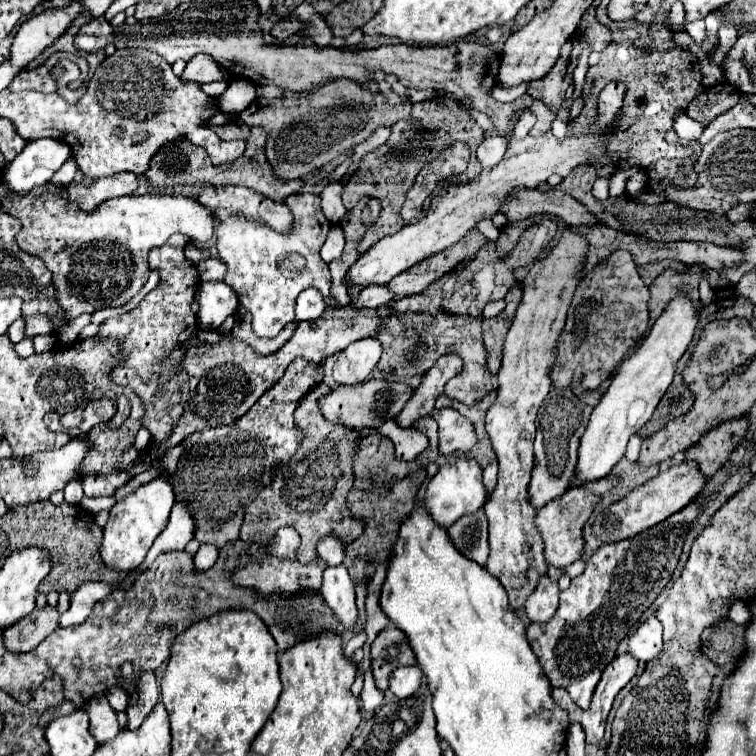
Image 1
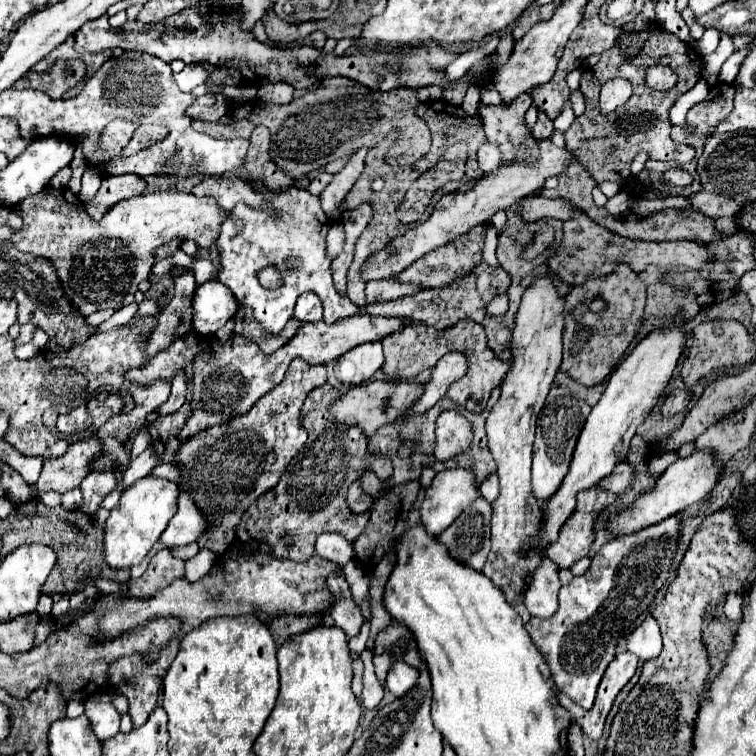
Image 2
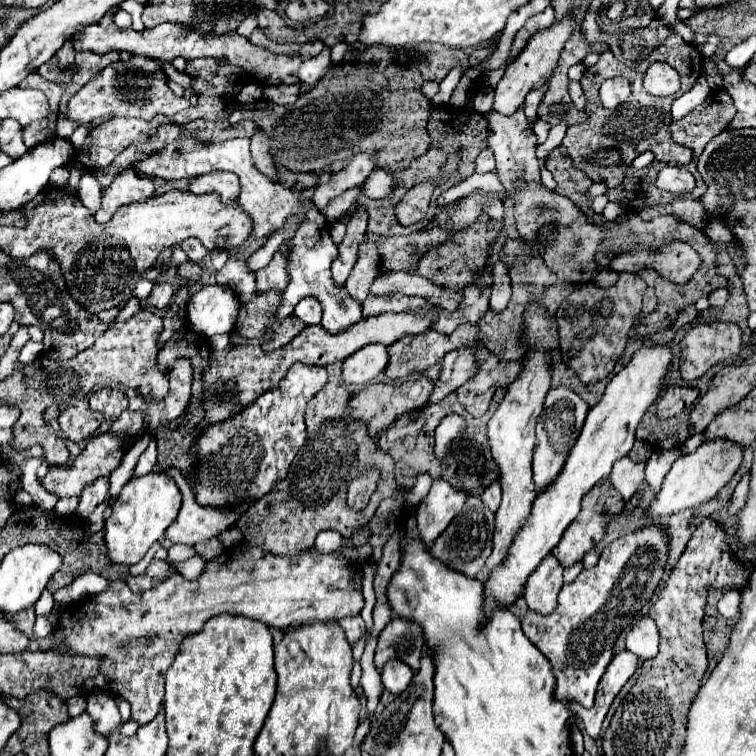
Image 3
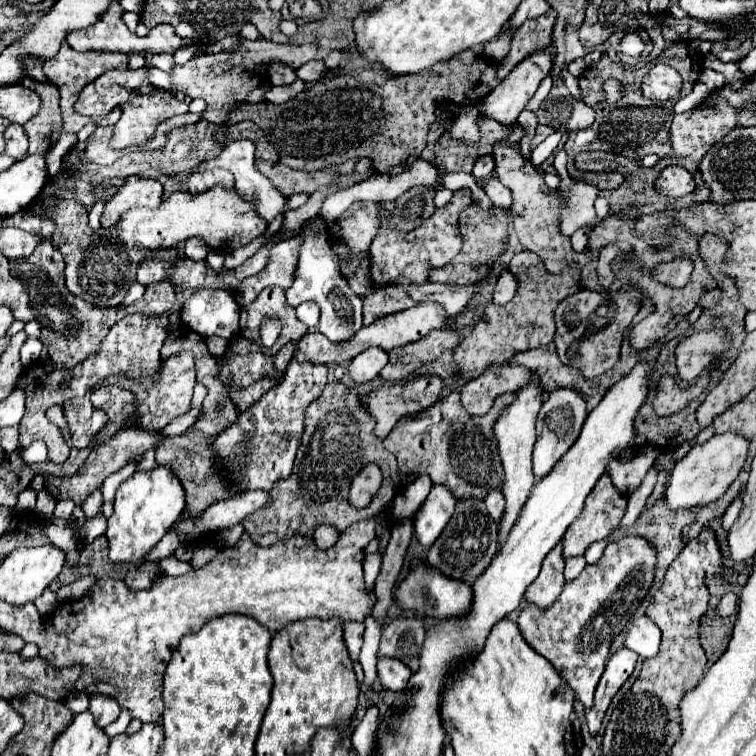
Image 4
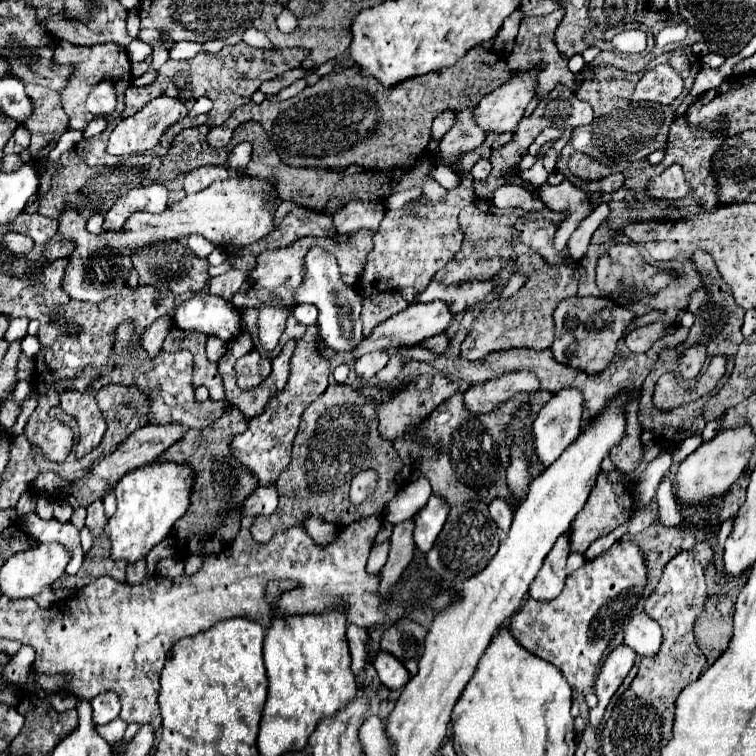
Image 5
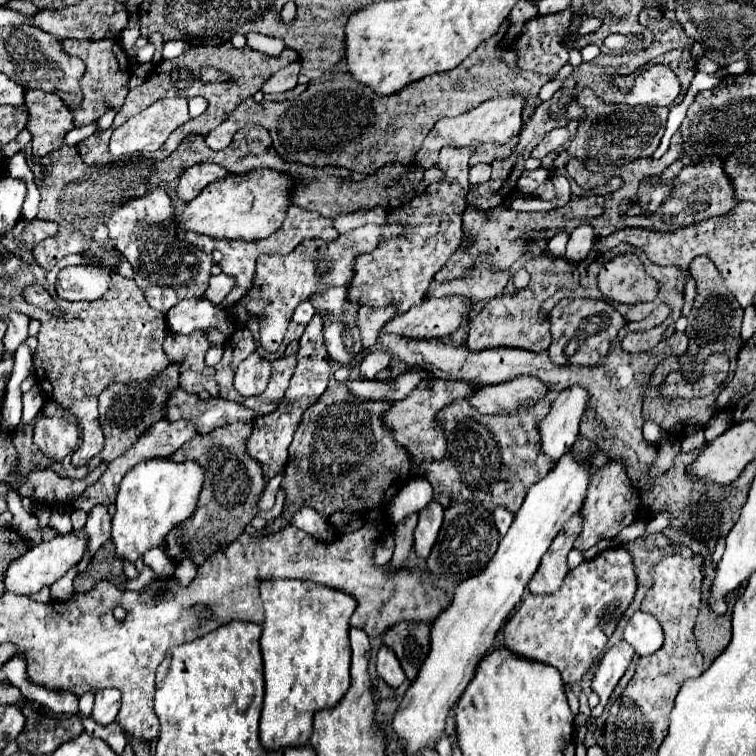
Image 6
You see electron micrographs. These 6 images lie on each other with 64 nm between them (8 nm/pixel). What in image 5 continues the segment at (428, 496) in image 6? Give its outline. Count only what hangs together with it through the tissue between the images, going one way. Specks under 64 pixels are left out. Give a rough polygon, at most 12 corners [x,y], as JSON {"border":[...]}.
{"border":[[412,480],[388,504],[390,524],[416,516],[428,502],[430,482]]}

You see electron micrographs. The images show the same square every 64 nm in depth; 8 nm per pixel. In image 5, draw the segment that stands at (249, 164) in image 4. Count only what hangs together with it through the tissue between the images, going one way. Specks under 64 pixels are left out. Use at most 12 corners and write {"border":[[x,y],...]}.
{"border":[[238,144],[230,154],[230,168],[242,176],[250,160],[250,144]]}

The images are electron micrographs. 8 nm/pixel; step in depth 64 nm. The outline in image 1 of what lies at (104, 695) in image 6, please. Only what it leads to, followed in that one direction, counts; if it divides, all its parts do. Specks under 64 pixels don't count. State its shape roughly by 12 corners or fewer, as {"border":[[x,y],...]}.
{"border":[[104,694],[86,704],[98,744],[120,732],[116,710]]}

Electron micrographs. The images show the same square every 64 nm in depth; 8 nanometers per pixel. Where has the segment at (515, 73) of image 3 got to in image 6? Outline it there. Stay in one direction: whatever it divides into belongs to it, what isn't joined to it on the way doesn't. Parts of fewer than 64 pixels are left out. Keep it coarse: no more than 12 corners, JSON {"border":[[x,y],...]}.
{"border":[[520,96],[492,98],[438,120],[416,152],[420,168],[440,148],[504,146],[522,128]]}

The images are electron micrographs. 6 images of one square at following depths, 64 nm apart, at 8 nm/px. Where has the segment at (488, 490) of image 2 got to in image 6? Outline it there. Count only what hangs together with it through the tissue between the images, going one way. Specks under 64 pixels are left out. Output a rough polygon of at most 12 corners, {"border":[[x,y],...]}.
{"border":[[506,508],[492,512],[500,536],[508,532],[512,514]]}

